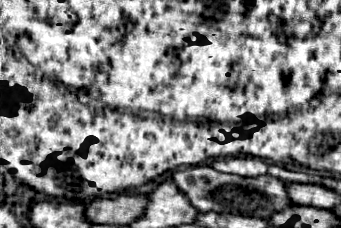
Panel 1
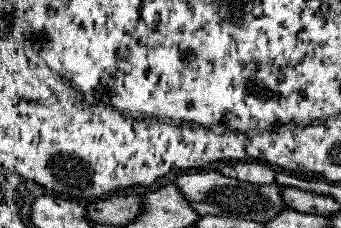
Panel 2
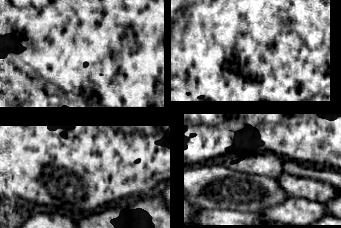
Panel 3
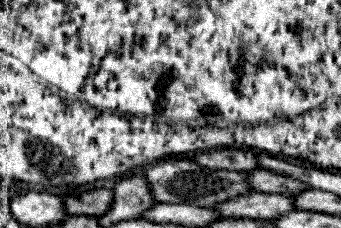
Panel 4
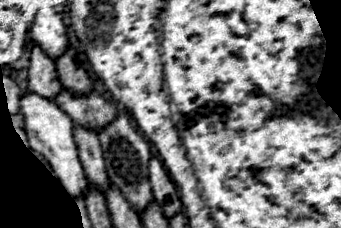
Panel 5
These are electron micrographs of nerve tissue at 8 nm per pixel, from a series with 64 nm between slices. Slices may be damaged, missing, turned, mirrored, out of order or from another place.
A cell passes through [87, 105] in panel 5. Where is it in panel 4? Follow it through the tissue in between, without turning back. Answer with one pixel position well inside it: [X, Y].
[133, 198]

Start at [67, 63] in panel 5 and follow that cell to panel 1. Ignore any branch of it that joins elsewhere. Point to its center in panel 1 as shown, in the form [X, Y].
[124, 209]

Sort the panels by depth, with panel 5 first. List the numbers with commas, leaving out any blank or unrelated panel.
5, 4, 3, 2, 1

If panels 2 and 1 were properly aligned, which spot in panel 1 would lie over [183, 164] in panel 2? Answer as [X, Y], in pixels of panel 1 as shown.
[170, 161]

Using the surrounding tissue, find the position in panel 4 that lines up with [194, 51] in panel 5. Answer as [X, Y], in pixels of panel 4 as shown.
[103, 79]

